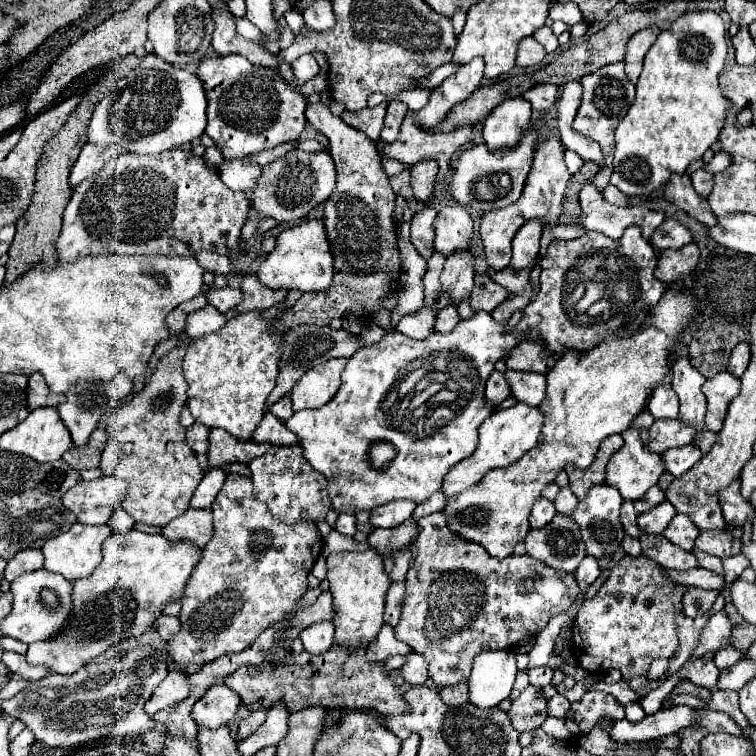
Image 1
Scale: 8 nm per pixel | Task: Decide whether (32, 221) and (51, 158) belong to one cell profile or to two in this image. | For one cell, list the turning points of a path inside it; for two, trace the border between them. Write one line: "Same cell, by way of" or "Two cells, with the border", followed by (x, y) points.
Same cell, by way of (53, 192)

